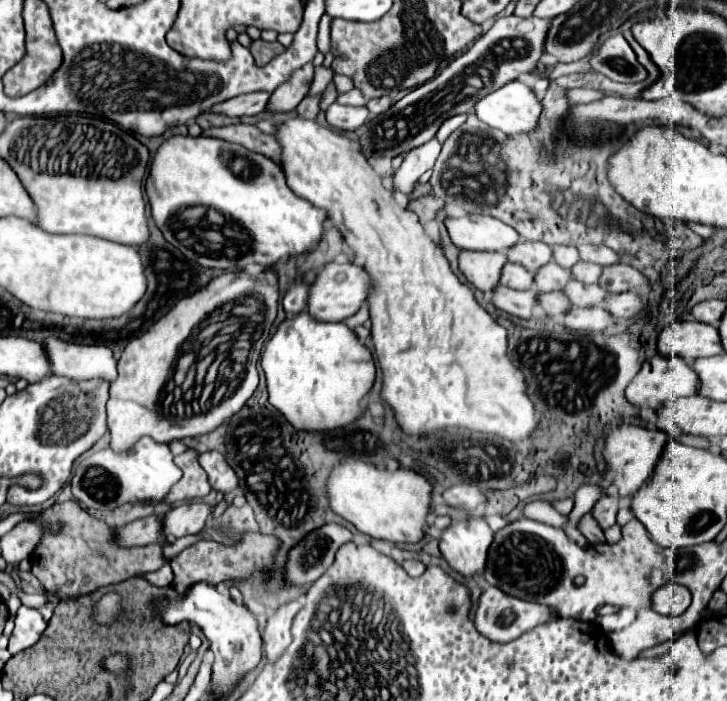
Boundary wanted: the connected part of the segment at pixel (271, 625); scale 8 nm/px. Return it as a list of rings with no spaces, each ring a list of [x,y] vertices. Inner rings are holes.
[[[298,600],[288,602],[284,606],[280,606],[274,616],[268,618],[262,640],[264,640],[264,652],[266,652],[266,660],[274,662],[292,642],[292,634],[290,634],[290,626],[292,626],[292,618],[296,616],[296,612],[302,608],[302,604]]]

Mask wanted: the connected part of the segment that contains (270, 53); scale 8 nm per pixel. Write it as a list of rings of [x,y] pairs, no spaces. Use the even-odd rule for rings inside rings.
[[[262,38],[260,40],[254,40],[252,46],[250,46],[250,52],[252,52],[252,56],[254,56],[254,60],[256,60],[258,66],[268,64],[274,56],[282,54],[284,50],[286,48],[280,42],[264,42]]]

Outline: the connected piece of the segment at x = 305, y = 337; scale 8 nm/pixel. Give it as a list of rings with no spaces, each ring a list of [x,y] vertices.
[[[308,314],[286,318],[264,344],[262,370],[268,384],[268,402],[296,428],[324,432],[348,426],[360,418],[360,402],[376,380],[370,350],[342,322],[316,322]]]

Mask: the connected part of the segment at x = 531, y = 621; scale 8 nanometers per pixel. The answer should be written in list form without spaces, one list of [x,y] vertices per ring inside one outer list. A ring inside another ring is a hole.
[[[488,586],[480,600],[478,600],[478,608],[476,608],[476,616],[474,616],[474,626],[476,630],[486,636],[492,642],[510,642],[518,636],[522,636],[526,630],[532,630],[534,626],[548,622],[552,618],[552,610],[542,606],[542,604],[534,604],[534,602],[526,602],[526,600],[518,600],[514,596],[504,594],[502,590],[498,590],[496,586]]]

